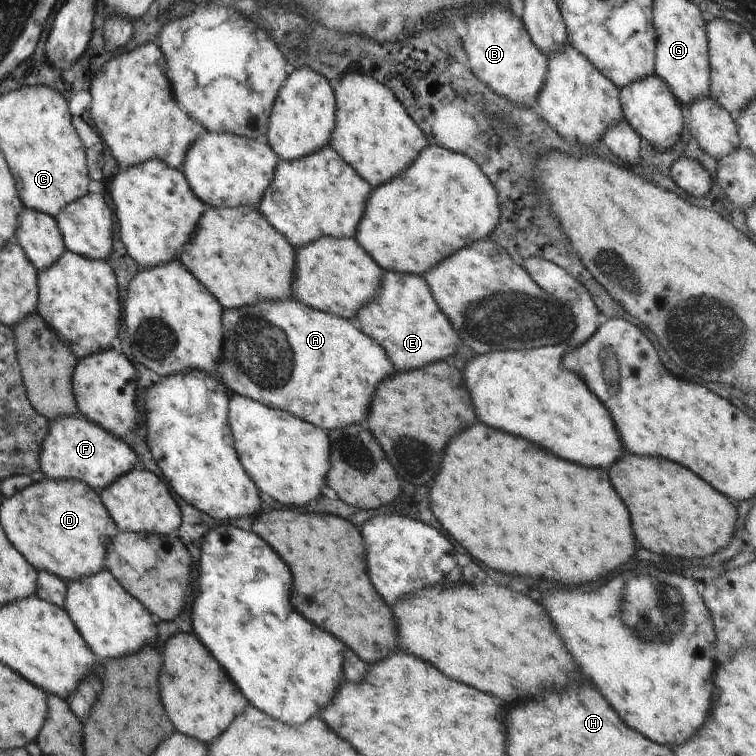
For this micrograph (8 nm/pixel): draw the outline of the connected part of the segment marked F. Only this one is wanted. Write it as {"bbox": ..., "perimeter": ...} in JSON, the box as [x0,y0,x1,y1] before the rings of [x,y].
{"bbox":[39,413,138,492],"perimeter":[[[78,413],[73,417],[58,417],[50,421],[40,453],[39,468],[48,479],[80,481],[100,492],[119,476],[134,469],[134,464],[138,461],[136,453],[126,442],[112,436],[107,430]]]}

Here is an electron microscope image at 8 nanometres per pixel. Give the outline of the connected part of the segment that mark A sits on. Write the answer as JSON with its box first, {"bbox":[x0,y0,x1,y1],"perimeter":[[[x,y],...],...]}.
{"bbox":[217,298,395,432],"perimeter":[[[296,298],[286,299],[285,301],[264,301],[258,304],[248,305],[239,309],[230,309],[222,313],[223,322],[223,341],[221,344],[221,360],[217,365],[217,373],[221,376],[222,382],[232,392],[251,398],[260,404],[269,406],[273,409],[280,409],[289,412],[299,419],[312,423],[320,427],[323,431],[328,432],[348,425],[365,424],[370,404],[373,401],[378,385],[388,377],[392,376],[395,370],[389,356],[385,350],[368,335],[365,335],[355,321],[343,319],[336,315],[331,315],[322,311],[314,310],[308,305],[302,304]]]}

